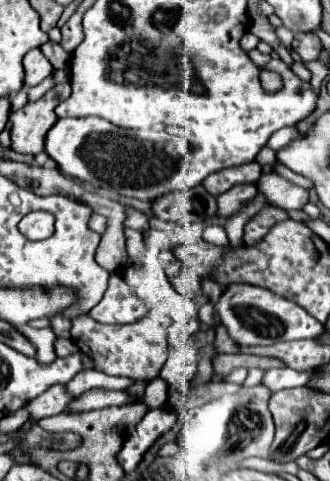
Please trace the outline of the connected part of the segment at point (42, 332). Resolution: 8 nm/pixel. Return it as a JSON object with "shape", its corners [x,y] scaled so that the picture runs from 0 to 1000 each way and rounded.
{"shape":[[[61,676],[48,678],[48,682],[70,696],[85,696],[94,713],[109,713],[115,755],[121,759],[145,759],[145,755],[158,755],[170,746],[170,734],[164,734],[170,696],[158,696],[158,684],[97,684],[85,676]]]}

